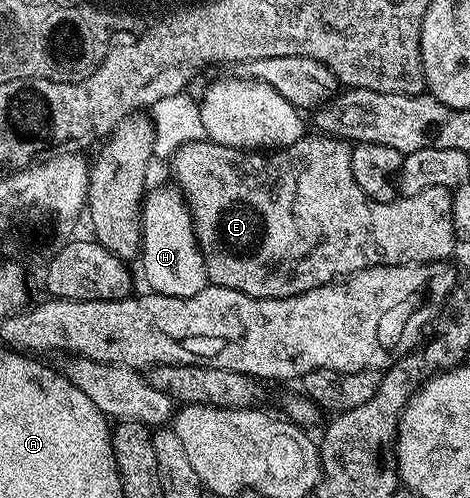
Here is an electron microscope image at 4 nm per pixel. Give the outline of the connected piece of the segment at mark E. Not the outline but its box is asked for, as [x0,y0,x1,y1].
[171,141,417,299]

